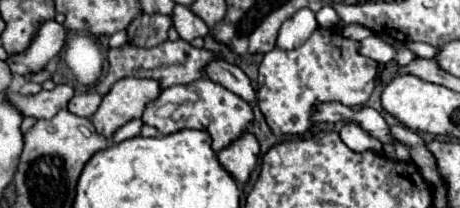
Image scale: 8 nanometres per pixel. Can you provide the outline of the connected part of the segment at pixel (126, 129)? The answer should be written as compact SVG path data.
M137 118L137 120L131 120L131 122L125 124L125 126L121 126L121 128L117 130L117 134L115 134L115 142L123 142L123 140L127 140L127 138L139 136L141 126L143 126L143 122L141 122L139 118Z

